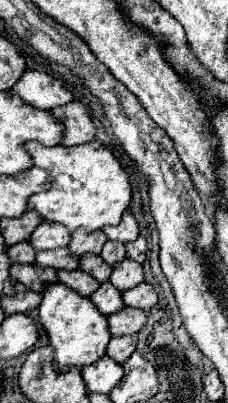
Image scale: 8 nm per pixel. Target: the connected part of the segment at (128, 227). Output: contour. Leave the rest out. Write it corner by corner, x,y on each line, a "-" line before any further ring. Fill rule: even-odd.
126,211
126,213
124,213
124,219
122,219
118,225
114,225
114,227
104,227
104,233
106,233
108,239
112,239
112,241
128,243
128,241
138,239
140,229
138,229
136,217
134,217
130,211

